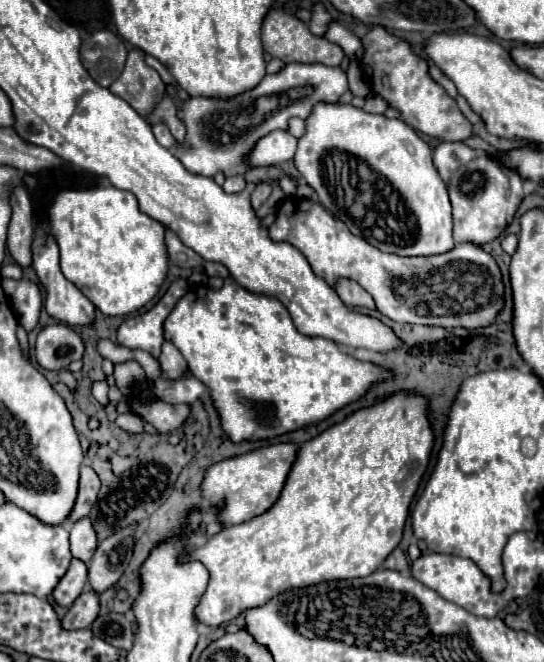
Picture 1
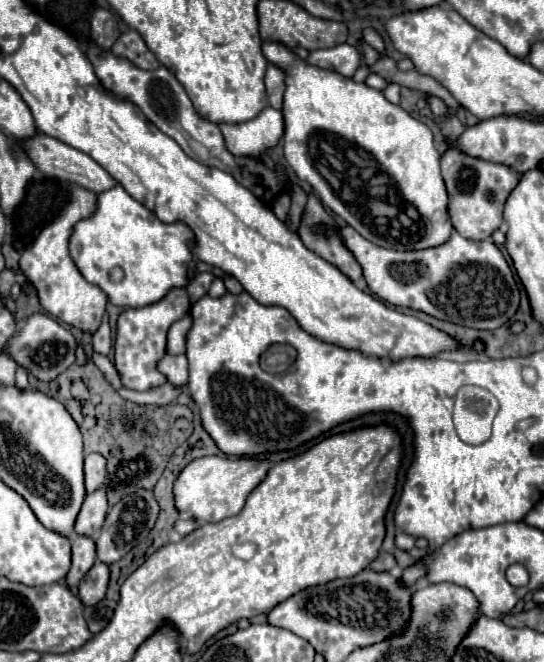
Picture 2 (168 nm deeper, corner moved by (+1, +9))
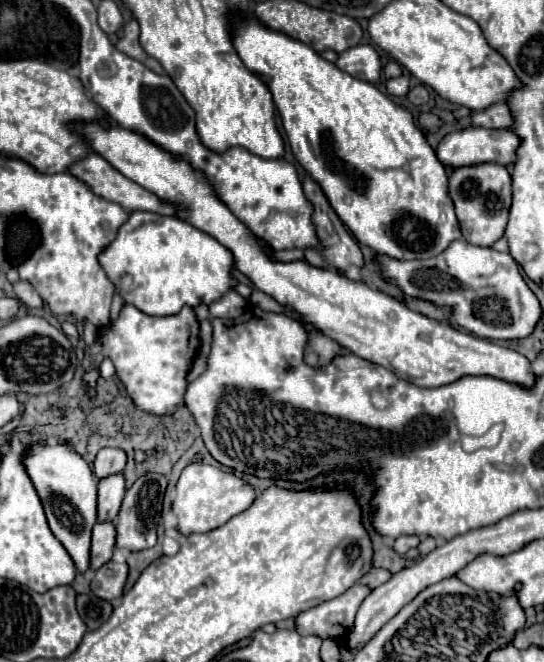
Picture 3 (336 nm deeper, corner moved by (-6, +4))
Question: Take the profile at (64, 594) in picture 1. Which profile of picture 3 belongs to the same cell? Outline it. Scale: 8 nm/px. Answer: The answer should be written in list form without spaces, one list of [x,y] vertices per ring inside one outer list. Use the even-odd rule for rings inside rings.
[[[97,522],[93,526],[93,538],[91,538],[91,562],[89,570],[95,572],[103,564],[111,560],[115,548],[115,526],[111,522]]]

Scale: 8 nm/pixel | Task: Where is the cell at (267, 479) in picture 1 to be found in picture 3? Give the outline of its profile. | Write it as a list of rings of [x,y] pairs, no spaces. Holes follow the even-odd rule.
[[[189,464],[179,476],[177,496],[173,500],[173,512],[179,520],[179,532],[183,536],[189,536],[193,532],[215,530],[233,516],[245,512],[255,498],[257,490],[233,472],[225,472],[209,464]]]

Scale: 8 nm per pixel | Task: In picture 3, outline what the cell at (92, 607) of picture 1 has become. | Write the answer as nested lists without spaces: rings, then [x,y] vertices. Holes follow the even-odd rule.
[[[107,562],[101,566],[93,580],[91,580],[91,592],[101,600],[113,600],[123,594],[123,586],[127,580],[127,564]]]

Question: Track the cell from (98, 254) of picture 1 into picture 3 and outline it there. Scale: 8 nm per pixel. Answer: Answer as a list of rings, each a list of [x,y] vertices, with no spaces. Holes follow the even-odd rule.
[[[131,210],[129,218],[117,230],[115,240],[101,250],[97,260],[111,282],[113,282],[113,274],[131,274],[133,276],[135,290],[121,294],[121,296],[123,296],[125,304],[131,304],[149,316],[177,314],[183,306],[195,308],[201,302],[211,304],[213,300],[221,298],[225,292],[229,292],[235,286],[235,280],[231,278],[233,256],[227,248],[223,248],[213,236],[193,228],[191,224],[179,220],[177,216],[163,216],[157,212]]]

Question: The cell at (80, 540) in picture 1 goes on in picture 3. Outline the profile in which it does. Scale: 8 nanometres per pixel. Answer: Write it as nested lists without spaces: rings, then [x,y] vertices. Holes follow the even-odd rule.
[[[113,474],[111,478],[99,480],[99,500],[97,500],[99,522],[113,522],[117,518],[123,494],[125,494],[123,474]]]

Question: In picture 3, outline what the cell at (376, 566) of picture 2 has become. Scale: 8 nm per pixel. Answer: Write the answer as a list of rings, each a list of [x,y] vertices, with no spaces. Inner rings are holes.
[[[373,568],[371,572],[367,572],[361,578],[361,582],[367,584],[367,586],[371,586],[371,588],[375,588],[375,586],[381,586],[383,582],[387,582],[389,578],[391,578],[391,572],[389,570],[385,570],[385,568]]]

